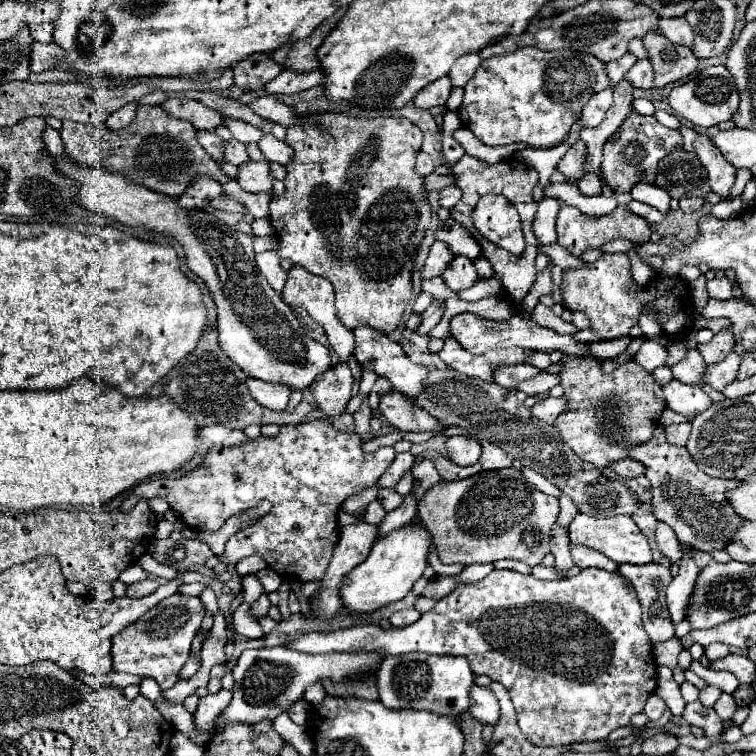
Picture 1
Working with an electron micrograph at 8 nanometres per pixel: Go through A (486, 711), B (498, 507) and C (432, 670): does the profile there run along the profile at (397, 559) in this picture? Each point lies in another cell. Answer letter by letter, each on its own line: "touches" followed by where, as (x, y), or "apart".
A: apart
B: touches (428, 531)
C: apart

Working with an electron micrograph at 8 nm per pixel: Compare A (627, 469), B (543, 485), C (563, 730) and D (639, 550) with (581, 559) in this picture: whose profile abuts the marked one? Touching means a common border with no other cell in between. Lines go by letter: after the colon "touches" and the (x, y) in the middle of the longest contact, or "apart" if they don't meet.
A: apart
B: apart
C: touches (599, 568)
D: touches (596, 550)

